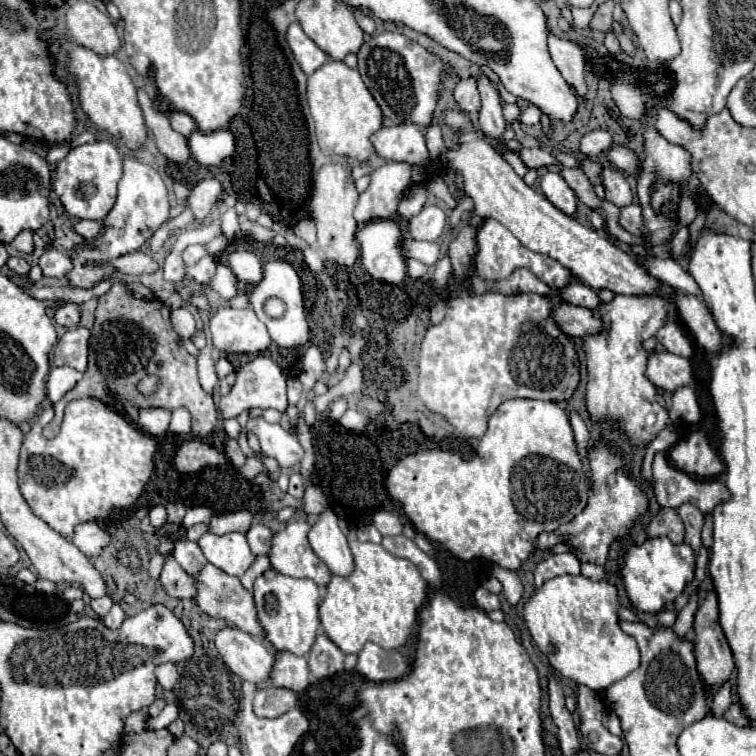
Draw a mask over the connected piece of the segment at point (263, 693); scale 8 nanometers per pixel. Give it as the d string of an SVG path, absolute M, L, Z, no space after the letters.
M263 687L257 689L255 699L253 699L253 711L259 717L281 717L289 709L295 707L297 695L289 689L277 689L277 687Z

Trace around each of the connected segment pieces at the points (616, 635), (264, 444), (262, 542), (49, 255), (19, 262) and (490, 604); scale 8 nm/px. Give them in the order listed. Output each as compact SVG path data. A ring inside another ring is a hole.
M561 575L561 577L549 579L539 591L535 591L525 603L523 613L525 613L525 623L531 631L533 641L537 643L539 651L549 659L551 667L555 667L563 677L571 679L573 683L587 685L589 689L601 693L639 667L637 641L621 629L619 609L621 609L621 601L615 585L607 581L591 581L583 575L579 577Z
M253 417L245 429L257 435L261 451L269 457L275 457L281 469L289 469L303 459L303 447L299 445L295 433L283 429L281 425L267 423L263 417Z
M253 523L245 535L247 535L247 541L249 541L253 555L267 555L269 553L271 537L273 537L271 529L267 529L261 523Z
M47 249L41 259L39 259L39 267L43 271L43 275L47 277L55 277L55 279L61 279L65 277L65 273L71 269L71 261L67 257L67 253L63 251L57 251L57 249Z
M9 257L7 267L9 267L13 273L17 273L17 275L27 275L27 273L29 273L29 263L27 263L25 259L21 259L21 257Z
M479 587L479 589L475 591L475 601L477 601L477 605L479 605L479 607L483 607L485 611L501 609L499 597L497 597L497 595L493 595L493 593L489 593L489 591L487 591L487 589L483 589L483 587Z

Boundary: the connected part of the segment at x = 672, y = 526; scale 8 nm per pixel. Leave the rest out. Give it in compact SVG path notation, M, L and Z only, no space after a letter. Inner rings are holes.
M659 509L659 513L655 517L651 517L649 525L647 525L647 537L655 539L655 537L667 537L671 539L671 543L679 545L683 543L683 523L677 517L675 509Z

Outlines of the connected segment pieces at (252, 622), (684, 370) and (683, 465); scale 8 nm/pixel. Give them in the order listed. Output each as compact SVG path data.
M205 563L205 567L193 575L195 579L195 603L199 605L199 609L203 609L209 617L217 617L217 619L225 619L229 623L233 623L235 627L239 627L241 631L263 639L263 629L257 623L257 611L255 611L255 603L253 603L253 595L243 589L243 585L239 583L237 577L229 577L227 573L221 573L221 569L217 569L211 563Z
M669 351L649 353L645 375L655 387L669 391L669 393L673 393L681 387L693 385L691 361L685 357L677 357Z
M705 431L691 433L687 439L679 441L673 449L669 449L667 455L677 469L699 479L717 477L725 469L725 463L721 461L715 445L709 441Z

